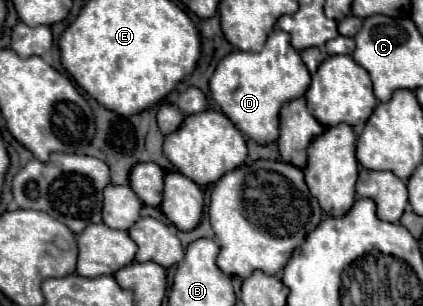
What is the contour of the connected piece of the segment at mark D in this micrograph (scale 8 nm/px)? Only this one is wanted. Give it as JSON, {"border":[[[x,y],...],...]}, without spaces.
{"border":[[[274,29],[260,53],[232,51],[218,63],[210,79],[210,95],[242,135],[258,145],[272,145],[278,141],[278,117],[282,105],[304,97],[308,85],[310,73],[302,63],[300,53],[292,49],[288,33]]]}

